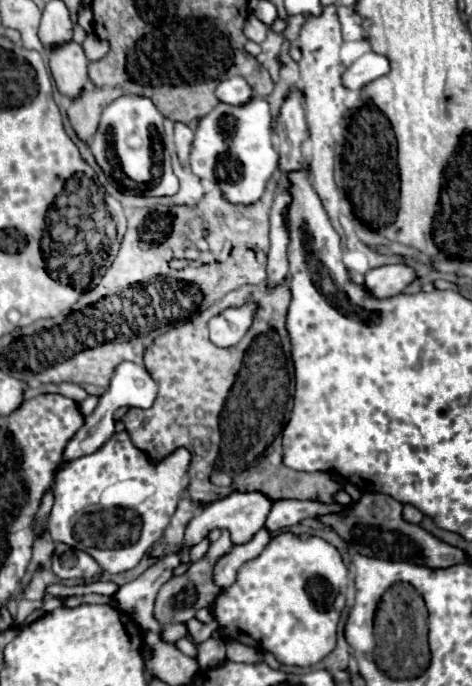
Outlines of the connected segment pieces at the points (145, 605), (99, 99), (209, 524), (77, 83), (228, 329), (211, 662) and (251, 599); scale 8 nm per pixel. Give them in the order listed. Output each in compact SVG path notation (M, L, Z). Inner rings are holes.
M166 555L158 563L154 563L150 569L146 569L140 577L136 577L130 583L124 583L118 587L118 591L112 595L116 601L116 609L132 615L132 619L144 629L144 631L156 631L162 625L154 619L152 607L158 589L172 577L172 571L180 565L180 555Z
M112 87L88 89L88 91L84 91L84 95L80 99L70 103L68 119L70 119L72 129L76 131L76 137L82 143L90 145L104 107L108 107L108 103L112 103L112 99L118 99L120 95L124 95L124 91L112 89Z
M234 491L232 495L224 497L224 499L218 499L216 503L210 503L208 507L204 507L202 513L198 513L190 523L188 523L188 529L186 529L186 545L192 547L196 545L200 539L204 539L212 529L228 529L230 531L230 537L232 537L232 543L234 545L246 545L262 527L264 527L264 521L272 509L272 499L266 497L264 493L260 491L252 491L252 493L242 493L242 491Z
M70 41L54 51L50 51L50 71L56 81L56 87L62 95L76 99L80 91L88 85L88 71L86 71L86 57L82 45Z
M248 303L242 305L240 309L226 309L222 315L210 319L210 339L218 347L232 347L236 345L248 327L252 325L252 315L254 315L256 305Z
M208 639L198 645L198 663L202 669L218 667L226 661L226 649L222 639Z
M280 531L270 537L262 553L246 561L238 569L236 581L222 589L212 605L212 613L224 631L224 639L250 645L260 651L272 653L282 665L312 667L330 655L336 647L336 627L346 603L348 567L344 565L336 547L322 537L298 537L290 531Z

